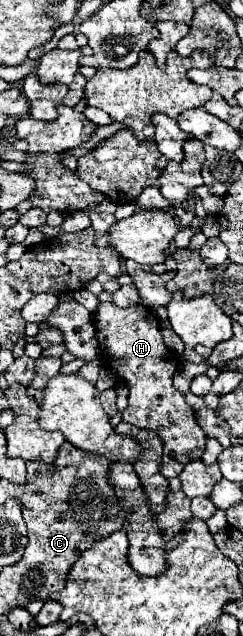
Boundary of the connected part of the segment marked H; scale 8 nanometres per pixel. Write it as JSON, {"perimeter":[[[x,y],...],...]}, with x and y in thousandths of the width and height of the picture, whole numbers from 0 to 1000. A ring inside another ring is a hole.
{"perimeter":[[[428,475],[387,491],[387,509],[399,533],[416,535],[420,569],[436,560],[436,575],[469,582],[535,613],[527,642],[502,648],[502,660],[568,673],[634,676],[675,698],[658,726],[667,748],[733,748],[774,726],[831,720],[848,682],[815,670],[790,642],[757,629],[757,619],[741,619],[708,607],[708,591],[716,579],[733,579],[733,566],[667,535],[658,503],[617,484],[593,484],[576,478],[486,484],[461,475]]]}

